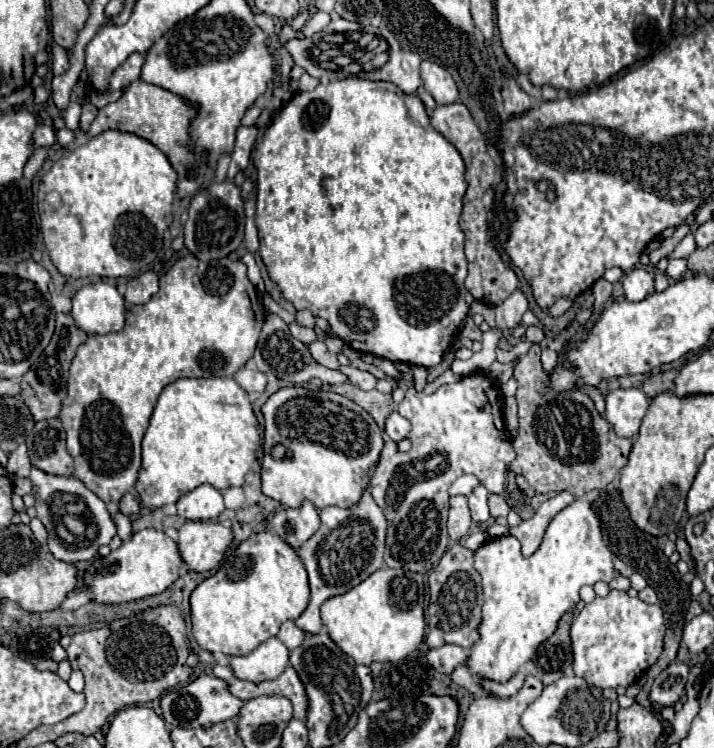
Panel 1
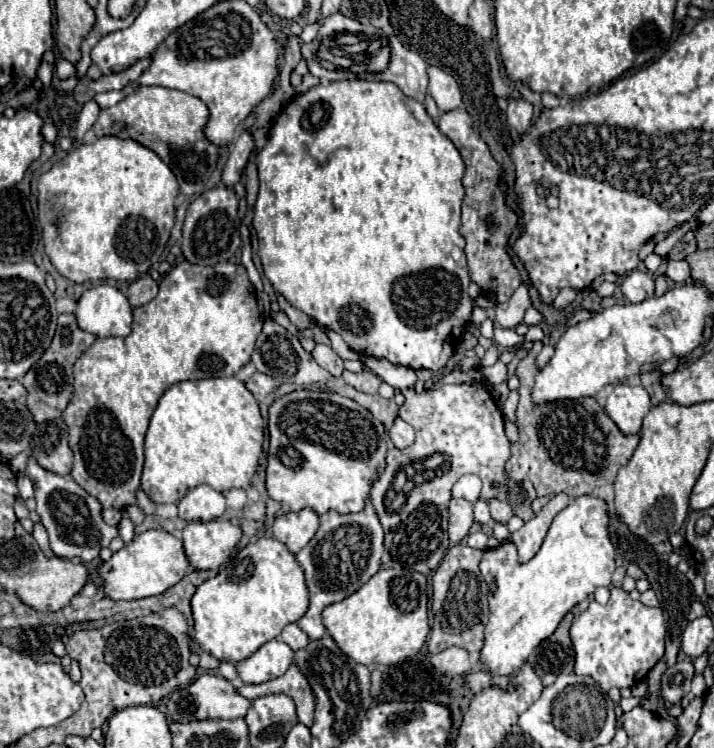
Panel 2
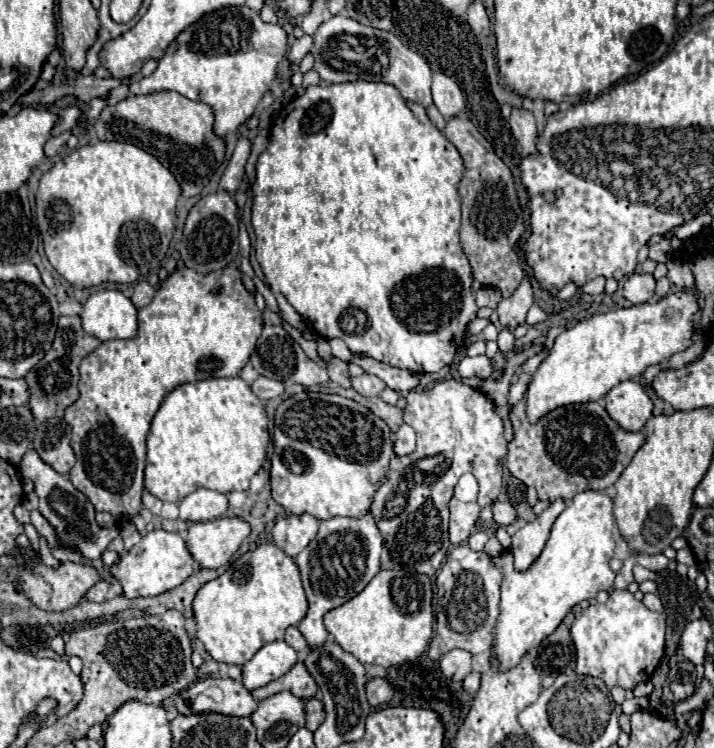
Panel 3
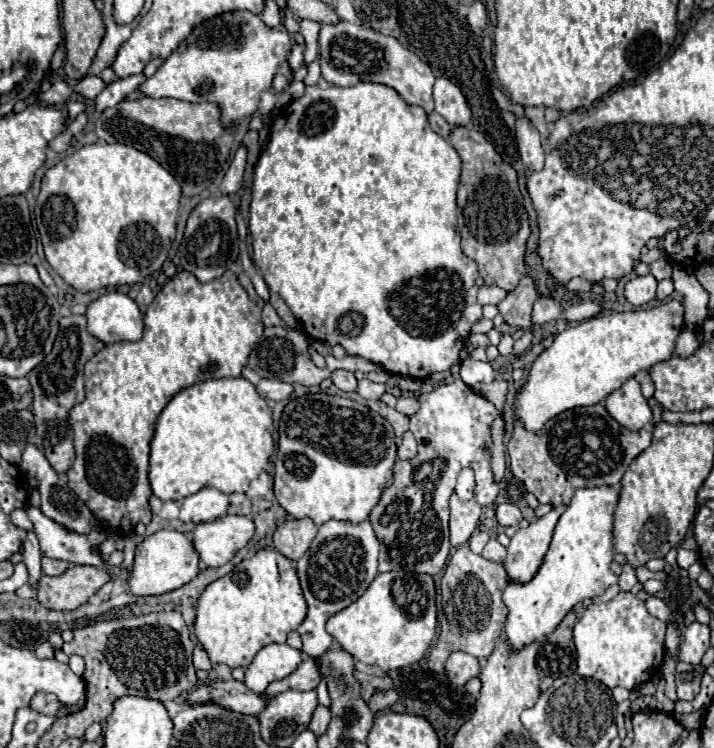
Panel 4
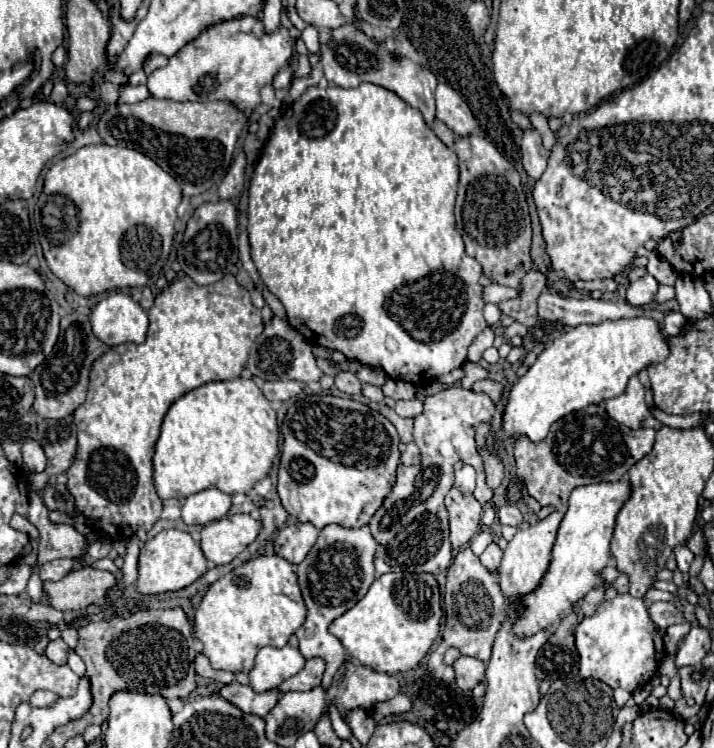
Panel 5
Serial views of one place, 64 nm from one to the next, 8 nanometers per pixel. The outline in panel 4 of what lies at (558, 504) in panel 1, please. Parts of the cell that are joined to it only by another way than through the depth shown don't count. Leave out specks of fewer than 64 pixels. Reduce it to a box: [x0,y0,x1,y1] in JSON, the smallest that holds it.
[502,506,564,582]

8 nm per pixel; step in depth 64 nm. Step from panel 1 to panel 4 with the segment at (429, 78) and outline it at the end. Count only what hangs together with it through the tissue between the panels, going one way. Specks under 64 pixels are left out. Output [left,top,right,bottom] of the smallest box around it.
[434,78,472,126]

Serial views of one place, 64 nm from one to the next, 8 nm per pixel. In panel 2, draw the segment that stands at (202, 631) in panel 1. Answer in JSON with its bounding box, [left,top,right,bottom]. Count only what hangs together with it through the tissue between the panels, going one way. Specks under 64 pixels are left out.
[192,538,308,662]

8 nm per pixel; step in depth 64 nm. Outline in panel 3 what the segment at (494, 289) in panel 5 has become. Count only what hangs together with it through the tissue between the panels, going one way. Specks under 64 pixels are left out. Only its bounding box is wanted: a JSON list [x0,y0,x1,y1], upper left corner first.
[476,288,500,308]

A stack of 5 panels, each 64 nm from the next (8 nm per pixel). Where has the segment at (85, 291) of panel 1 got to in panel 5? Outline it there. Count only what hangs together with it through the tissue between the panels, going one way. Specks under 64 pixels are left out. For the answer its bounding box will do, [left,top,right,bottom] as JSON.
[90,292,148,346]

